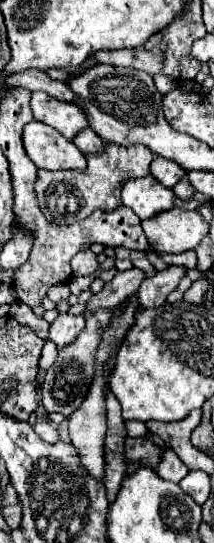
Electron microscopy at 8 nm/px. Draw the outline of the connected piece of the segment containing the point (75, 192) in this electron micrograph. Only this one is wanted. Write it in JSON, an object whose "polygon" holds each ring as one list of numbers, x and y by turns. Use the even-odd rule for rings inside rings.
{"polygon":[[105,144,103,154,87,154,87,170,85,172,37,172,37,200,45,218,53,224,73,224,95,210,115,210,121,206,121,186,133,176,149,176,149,166,153,160,153,152,147,146,117,146]]}

